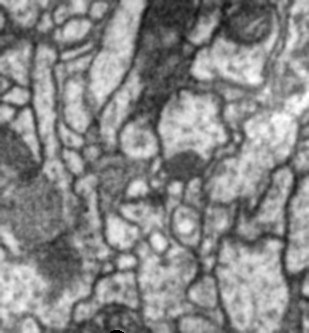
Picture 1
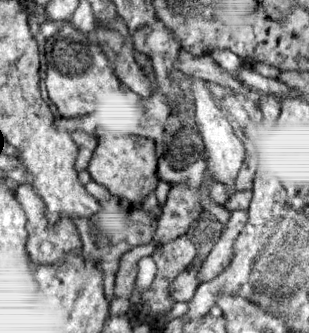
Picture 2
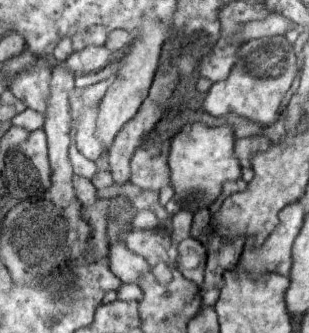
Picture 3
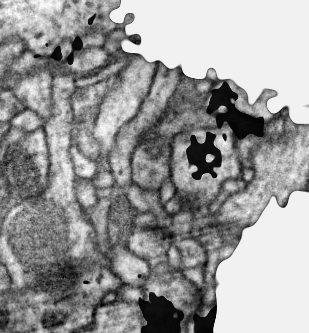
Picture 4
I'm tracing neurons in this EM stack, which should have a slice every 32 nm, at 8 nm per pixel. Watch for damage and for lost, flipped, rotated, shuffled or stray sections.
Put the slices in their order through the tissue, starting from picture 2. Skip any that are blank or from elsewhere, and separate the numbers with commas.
2, 4, 3, 1

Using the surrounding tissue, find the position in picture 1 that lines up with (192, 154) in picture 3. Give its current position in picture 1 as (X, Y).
(180, 121)

